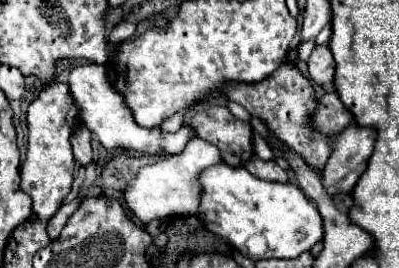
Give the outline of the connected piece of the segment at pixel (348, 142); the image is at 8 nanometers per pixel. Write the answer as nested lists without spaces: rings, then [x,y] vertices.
[[[348,125],[332,139],[332,155],[322,171],[322,187],[330,197],[350,191],[364,173],[374,151],[374,129]]]

